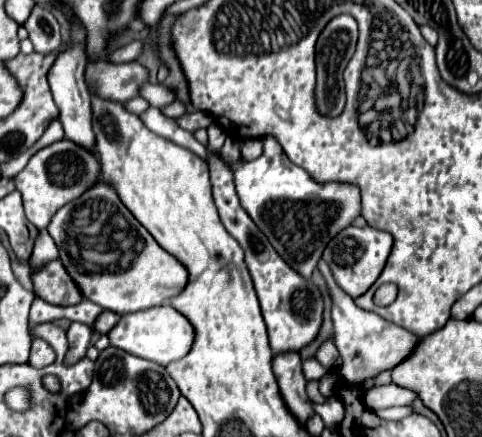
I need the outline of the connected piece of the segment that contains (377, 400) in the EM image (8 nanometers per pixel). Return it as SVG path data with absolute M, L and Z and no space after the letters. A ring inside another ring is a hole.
M390 383L390 385L372 387L372 391L368 391L368 395L364 395L364 405L368 405L370 409L386 409L386 407L394 407L394 405L408 405L414 399L416 399L416 393Z

